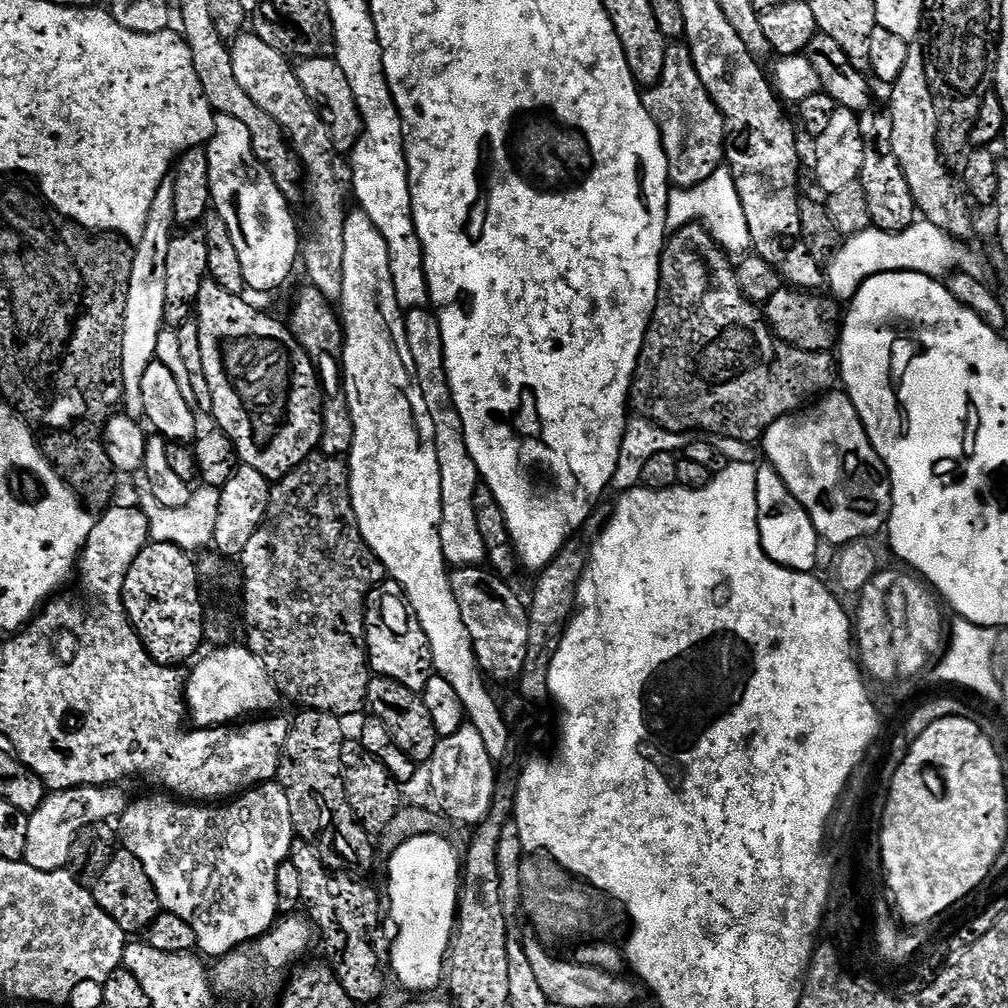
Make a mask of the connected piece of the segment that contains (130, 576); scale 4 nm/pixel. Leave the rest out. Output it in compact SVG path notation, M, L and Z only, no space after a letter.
M150 542L134 558L134 566L126 574L124 611L146 650L159 664L183 665L183 660L191 661L201 651L200 644L205 643L206 611L200 601L202 580L191 558L176 544Z

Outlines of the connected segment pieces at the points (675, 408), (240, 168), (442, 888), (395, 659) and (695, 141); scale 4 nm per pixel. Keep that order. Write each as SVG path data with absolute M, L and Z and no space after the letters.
M693 222L677 227L667 237L664 252L660 255L660 289L656 299L656 309L652 315L652 321L648 323L646 338L642 342L642 350L638 358L636 373L632 379L632 390L630 393L630 404L636 408L641 417L654 421L671 432L683 432L685 434L709 434L711 437L738 438L747 444L756 444L763 441L766 430L778 418L790 416L793 412L801 411L809 402L823 397L833 391L838 384L838 360L832 352L807 352L801 348L790 346L784 340L780 340L773 334L764 319L761 305L751 301L745 296L740 288L734 264L731 264L729 253L717 243L711 232L699 222Z
M217 115L216 132L206 147L210 158L212 204L222 222L230 226L230 238L234 238L238 249L238 262L242 262L244 283L256 292L272 292L287 282L302 252L302 236L296 233L293 209L266 166L258 162L250 130L246 130L238 118Z
M424 836L410 838L404 846L400 846L398 850L394 851L392 857L386 861L386 868L388 868L388 896L386 892L386 900L392 903L392 920L396 923L396 941L392 944L392 972L396 975L395 983L401 989L407 990L412 994L428 994L431 988L441 987L442 981L446 976L446 961L450 951L452 942L452 933L456 927L456 914L458 911L458 901L460 899L460 885L462 883L462 860L456 852L452 849L452 840L443 836Z
M384 579L368 595L368 607L364 609L364 637L368 643L368 662L375 675L394 678L394 682L402 682L402 686L410 686L415 692L425 691L428 679L434 676L430 642L404 599L404 591L397 580Z
M672 42L667 45L662 78L658 78L658 82L643 93L643 97L646 110L652 115L660 131L660 141L668 159L669 181L678 188L693 188L706 182L706 178L710 178L710 174L714 174L725 163L724 141L728 139L728 130L724 126L724 115L720 113L698 74L687 43Z

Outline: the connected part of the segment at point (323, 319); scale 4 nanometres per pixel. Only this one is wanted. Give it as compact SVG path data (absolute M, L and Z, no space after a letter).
M305 286L292 304L292 313L286 316L294 338L306 350L306 354L317 365L328 364L326 372L327 399L324 402L324 429L320 439L319 451L326 456L347 457L354 442L354 418L348 409L348 397L342 392L342 349L344 346L344 326L333 301L322 290Z

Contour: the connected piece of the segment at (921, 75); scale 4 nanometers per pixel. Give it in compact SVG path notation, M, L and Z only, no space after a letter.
M909 43L906 66L902 66L902 74L898 74L896 83L891 85L892 101L886 106L886 112L893 122L894 155L898 158L898 166L902 166L906 182L910 182L910 194L919 215L949 236L968 238L964 236L972 232L972 212L968 209L969 201L962 195L957 181L956 184L952 181L944 165L946 160L938 142L938 114L926 74L927 61L925 45Z

